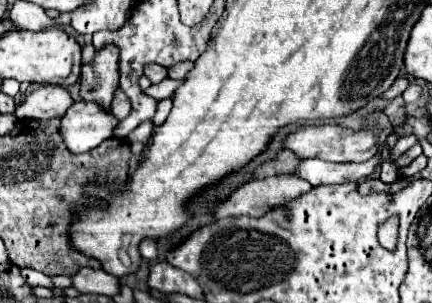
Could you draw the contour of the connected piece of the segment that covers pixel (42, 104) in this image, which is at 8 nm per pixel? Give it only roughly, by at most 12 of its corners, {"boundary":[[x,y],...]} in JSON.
{"boundary":[[40,85],[16,107],[18,119],[62,117],[72,105],[60,85]]}

